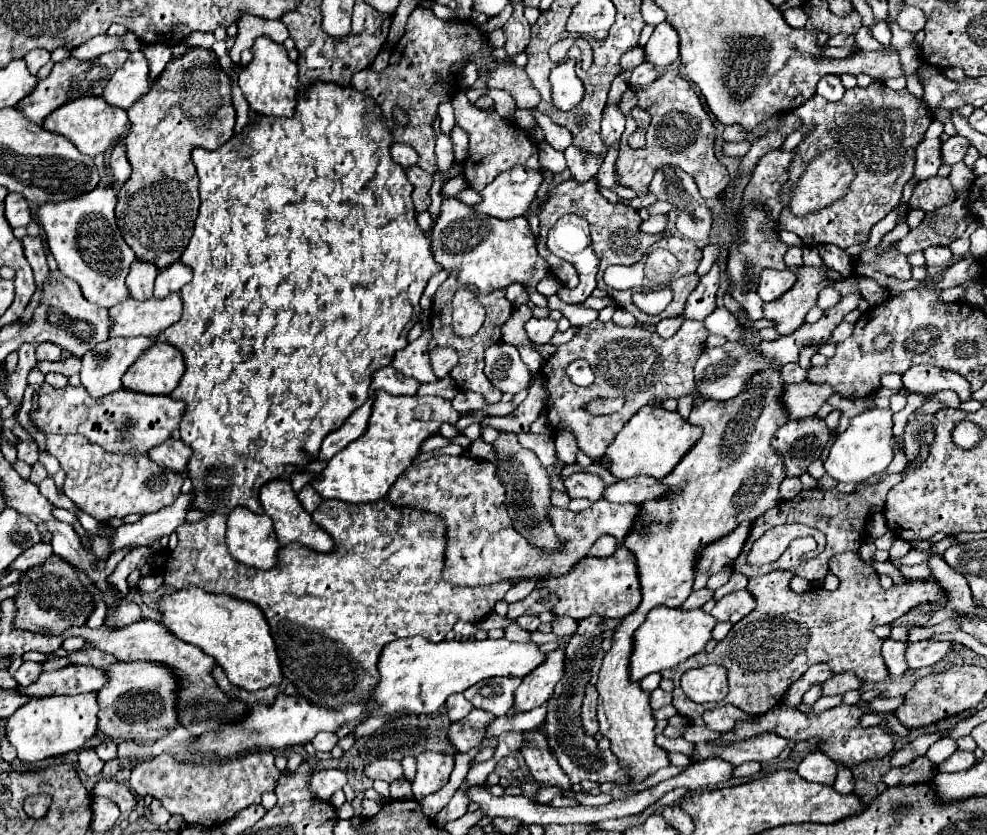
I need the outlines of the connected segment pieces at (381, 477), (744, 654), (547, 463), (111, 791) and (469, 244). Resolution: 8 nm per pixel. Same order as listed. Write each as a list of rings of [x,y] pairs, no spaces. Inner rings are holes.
[[[377,392],[367,432],[329,460],[327,468],[313,482],[313,488],[321,498],[335,498],[349,504],[377,502],[387,496],[395,480],[421,454],[423,442],[437,434],[443,422],[455,426],[457,420],[459,412],[453,410],[449,400],[435,396],[391,396],[387,392]]]
[[[849,556],[849,568],[837,566],[835,576],[841,582],[835,592],[816,587],[803,594],[795,594],[789,588],[791,572],[787,570],[775,570],[751,578],[747,590],[757,600],[757,608],[733,624],[725,640],[721,640],[711,652],[699,652],[699,656],[691,656],[691,660],[685,660],[679,668],[661,672],[663,678],[675,682],[673,706],[677,712],[693,720],[707,710],[705,704],[689,700],[679,686],[685,670],[701,668],[705,664],[723,664],[729,672],[729,694],[721,704],[733,704],[753,716],[765,714],[781,704],[787,688],[817,662],[827,662],[833,672],[853,670],[863,682],[881,682],[889,672],[881,656],[883,640],[873,634],[875,626],[891,624],[919,604],[937,602],[941,596],[945,598],[945,592],[935,580],[905,582],[885,592],[879,586],[877,572],[859,556]]]
[[[521,433],[517,434],[517,436],[520,444],[524,448],[535,452],[544,467],[559,466],[559,468],[565,468],[567,466],[567,464],[561,464],[557,460],[553,434]]]
[[[99,780],[93,786],[93,794],[113,800],[119,806],[121,812],[131,812],[131,810],[137,808],[137,800],[135,800],[133,792],[125,784],[117,782],[117,780]]]
[[[443,198],[441,214],[429,238],[435,262],[449,272],[457,270],[457,280],[461,284],[475,284],[483,294],[505,288],[513,282],[535,288],[537,282],[549,272],[547,262],[537,254],[537,240],[525,218],[497,220],[475,212],[471,206],[459,200]]]

